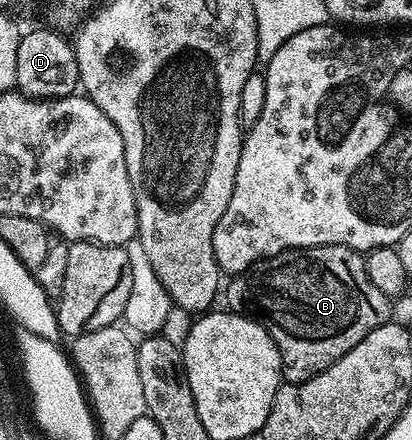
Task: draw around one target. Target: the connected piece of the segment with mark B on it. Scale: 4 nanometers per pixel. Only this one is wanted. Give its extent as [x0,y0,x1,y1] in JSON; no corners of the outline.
[227,245,390,382]

